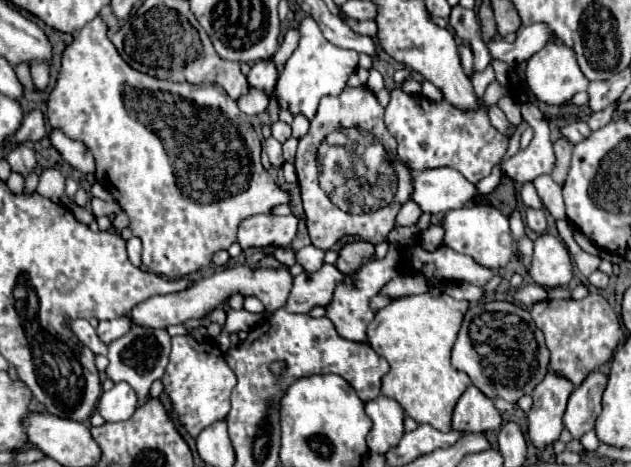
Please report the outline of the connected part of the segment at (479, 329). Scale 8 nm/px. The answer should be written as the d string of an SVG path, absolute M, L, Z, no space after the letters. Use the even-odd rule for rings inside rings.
M511 302L471 304L453 346L451 364L469 374L471 382L487 398L499 396L517 404L519 398L531 394L549 372L549 348L545 348L545 336L537 324L533 324L527 310Z

